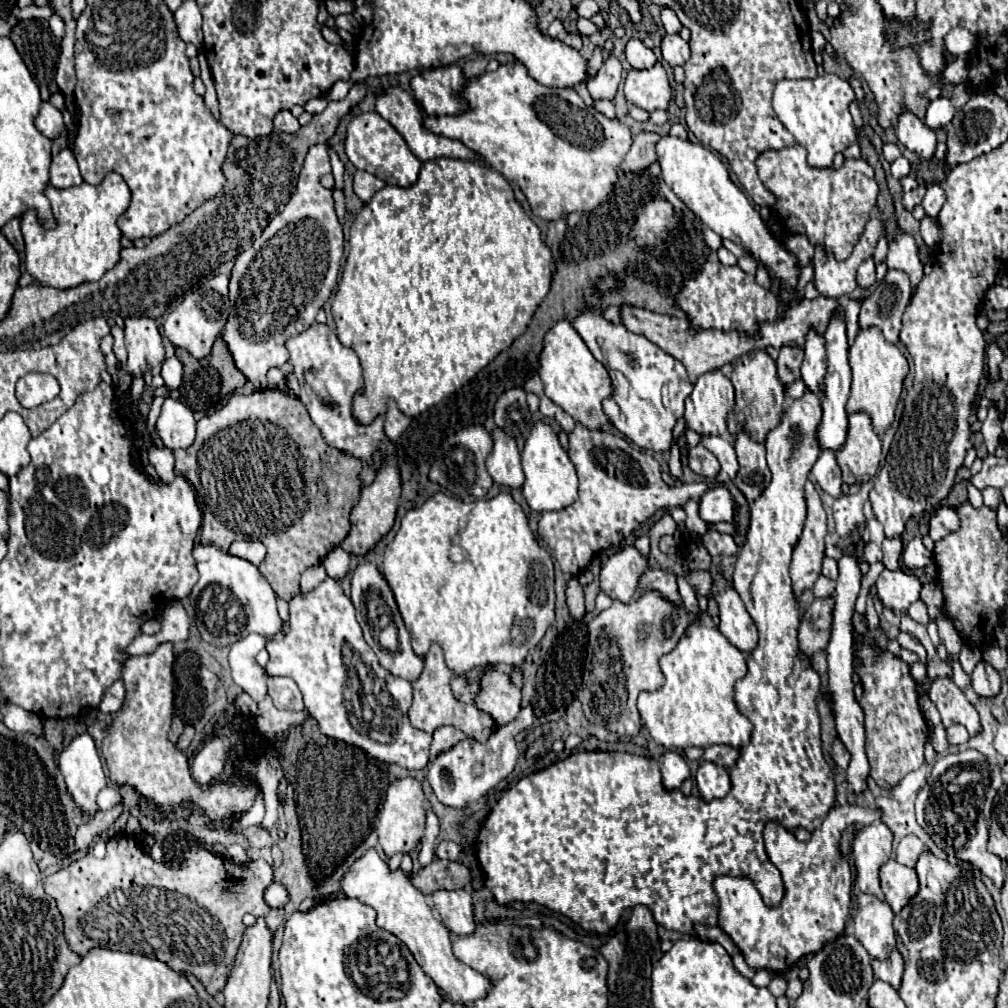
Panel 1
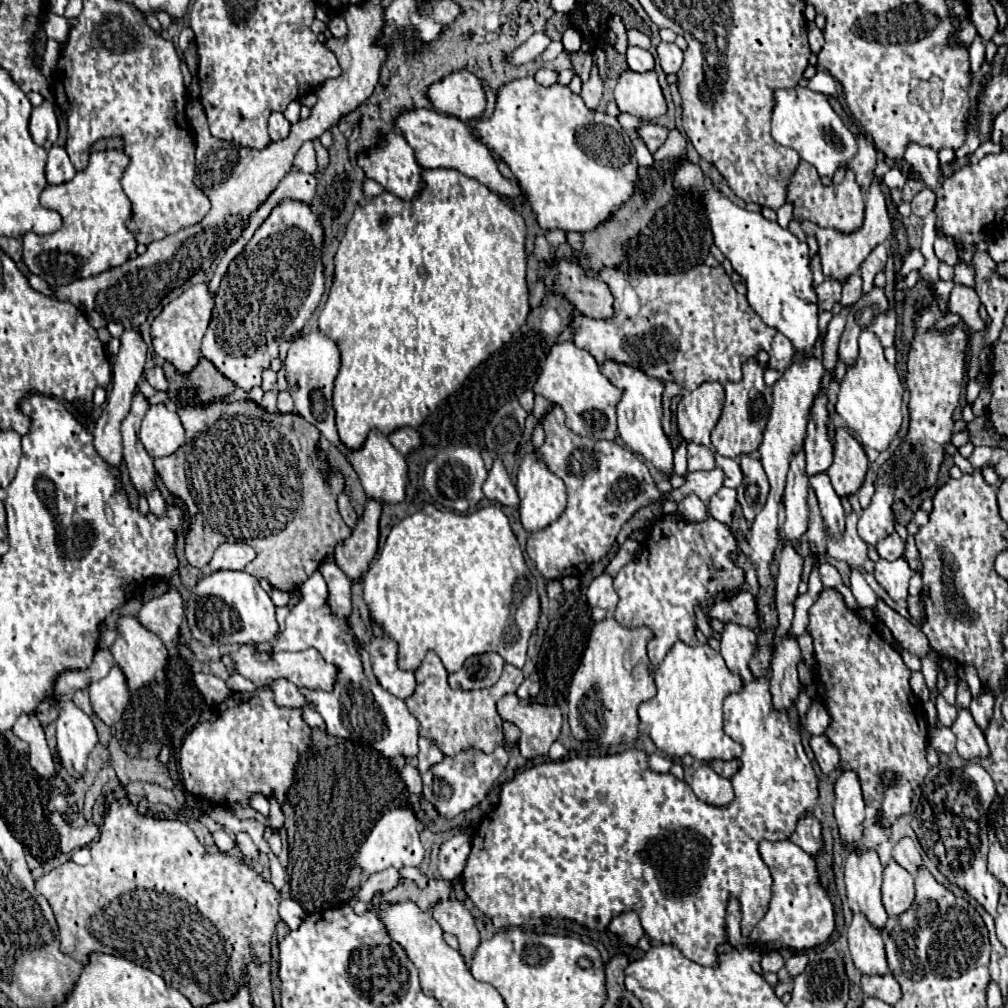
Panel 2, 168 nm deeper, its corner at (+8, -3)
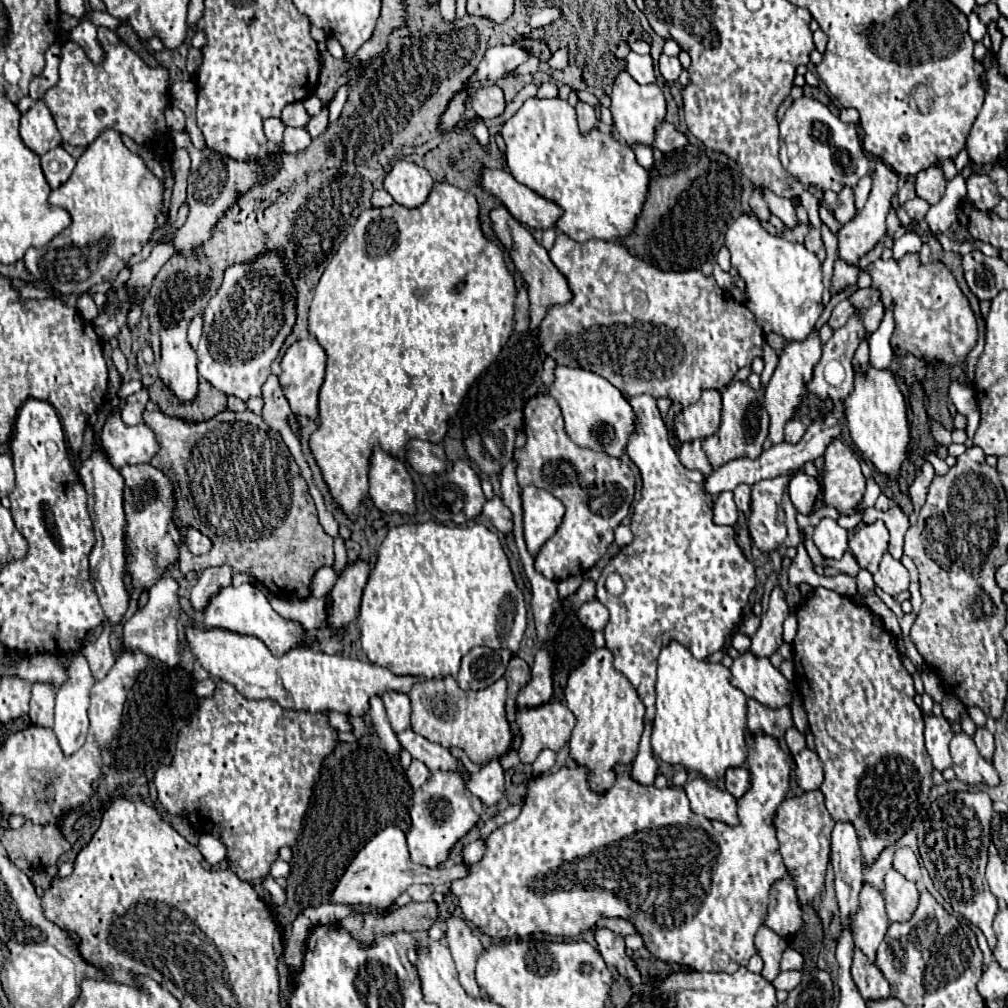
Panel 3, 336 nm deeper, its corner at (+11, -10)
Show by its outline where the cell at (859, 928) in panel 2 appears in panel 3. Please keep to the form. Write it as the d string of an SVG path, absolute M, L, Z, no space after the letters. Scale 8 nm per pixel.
M859 948L855 950L851 974L863 1000L885 1000L891 996L889 982L883 978L881 970L865 958L865 954Z

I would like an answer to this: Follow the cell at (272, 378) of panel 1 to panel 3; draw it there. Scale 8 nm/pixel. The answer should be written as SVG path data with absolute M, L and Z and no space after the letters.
M269 376L269 380L265 382L263 386L263 410L261 410L261 418L269 424L271 430L277 430L283 438L283 442L287 444L287 448L291 450L295 462L299 464L301 468L301 474L307 484L309 484L309 492L315 502L317 510L326 510L325 503L319 490L315 488L313 484L313 478L311 478L311 470L303 458L303 452L301 452L301 446L299 446L299 440L295 438L291 426L289 426L289 418L293 416L291 408L289 408L289 402L279 386L279 380L277 376Z

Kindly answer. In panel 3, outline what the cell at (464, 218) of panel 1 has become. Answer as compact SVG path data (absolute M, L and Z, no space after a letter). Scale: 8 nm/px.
M437 184L431 190L427 202L413 210L399 206L399 204L393 204L389 208L365 210L357 218L357 222L351 228L351 232L347 234L347 238L341 242L337 254L325 268L325 272L315 288L315 296L313 296L313 302L309 308L307 328L317 338L317 342L321 344L321 348L327 354L327 368L325 368L327 372L325 372L325 380L319 390L319 428L309 436L309 448L317 460L317 466L321 466L321 476L329 488L333 502L351 520L357 518L361 500L367 496L367 490L369 490L367 474L369 474L369 458L373 454L373 448L381 446L387 454L403 460L405 446L413 438L421 438L421 440L439 444L447 434L449 420L459 412L461 400L465 398L471 384L479 378L479 374L491 362L495 362L497 354L501 352L501 348L505 346L509 336L513 334L513 312L515 312L513 304L515 304L515 294L517 294L515 280L503 262L501 248L483 236L477 216L479 216L479 208L477 208L475 196L471 196L469 192L465 192L457 186L451 186L451 184Z

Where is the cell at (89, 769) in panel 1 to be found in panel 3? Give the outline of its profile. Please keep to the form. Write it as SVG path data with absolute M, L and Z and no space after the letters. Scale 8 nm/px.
M77 658L69 668L67 668L67 680L61 684L57 690L57 700L55 700L55 726L53 732L59 738L61 750L69 756L75 750L79 750L85 744L87 728L89 728L89 718L87 718L87 708L89 708L89 692L93 688L93 676L89 670L89 664L85 658Z

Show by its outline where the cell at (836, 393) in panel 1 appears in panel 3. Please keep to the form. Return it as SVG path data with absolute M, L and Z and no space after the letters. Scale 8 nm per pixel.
M797 472L793 476L793 480L789 482L791 502L797 508L797 512L801 512L805 516L811 516L817 494L819 494L819 484L817 484L817 480L813 476Z

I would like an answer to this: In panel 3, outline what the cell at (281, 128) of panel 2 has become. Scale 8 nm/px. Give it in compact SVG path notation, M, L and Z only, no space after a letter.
M267 118L265 120L265 136L271 144L279 144L283 140L283 130L285 130L285 124L281 122L281 118Z

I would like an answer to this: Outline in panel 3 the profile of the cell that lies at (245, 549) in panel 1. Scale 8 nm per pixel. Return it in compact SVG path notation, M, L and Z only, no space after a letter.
M229 566L219 568L207 568L199 574L197 584L191 590L191 604L195 610L205 610L209 604L209 598L217 594L217 590L223 590L225 586L231 586L231 570Z

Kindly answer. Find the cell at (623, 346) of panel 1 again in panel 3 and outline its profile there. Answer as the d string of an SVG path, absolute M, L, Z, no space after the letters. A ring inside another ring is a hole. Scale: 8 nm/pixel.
M641 394L639 402L633 402L629 398L629 404L633 406L637 414L637 432L629 438L627 454L637 464L643 480L641 488L641 500L633 508L631 516L631 532L633 542L627 546L621 546L617 556L609 560L609 564L603 568L601 578L597 580L597 600L607 606L611 618L605 626L605 642L607 648L613 650L613 666L617 672L621 672L637 690L641 702L645 704L645 728L639 742L639 752L633 762L633 780L639 784L653 784L657 774L657 762L649 744L649 736L653 730L653 714L655 714L655 668L657 668L657 656L663 646L669 642L679 642L685 648L691 650L691 654L697 660L707 660L713 652L723 650L729 636L737 630L739 620L743 616L745 606L749 604L749 596L757 584L755 580L755 566L745 558L741 548L735 542L735 532L731 526L717 526L713 522L713 502L715 498L711 494L705 494L705 476L695 470L687 470L675 450L671 448L667 440L667 428L661 420L661 414L657 410L657 402L653 396ZM617 572L621 574L625 582L625 592L615 600L615 596L609 596L605 590L605 578Z

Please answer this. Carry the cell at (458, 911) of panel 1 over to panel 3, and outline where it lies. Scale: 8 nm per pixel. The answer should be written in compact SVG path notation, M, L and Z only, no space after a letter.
M457 916L447 920L445 938L447 938L447 944L451 948L461 986L465 988L465 992L469 996L483 998L485 992L475 982L475 962L477 962L477 956L483 952L479 938L475 938L473 932L469 930L469 926L465 924L465 920L461 920Z

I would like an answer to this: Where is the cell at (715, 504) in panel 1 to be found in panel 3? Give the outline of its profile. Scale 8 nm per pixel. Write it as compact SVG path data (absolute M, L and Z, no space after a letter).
M721 492L715 500L713 506L713 514L715 514L715 524L727 524L727 526L735 526L739 510L733 502L733 492Z

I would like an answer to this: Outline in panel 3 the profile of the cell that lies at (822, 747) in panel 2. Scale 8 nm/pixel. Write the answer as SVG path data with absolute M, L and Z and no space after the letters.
M805 748L801 754L795 756L795 782L801 790L817 790L823 782L823 764L815 752Z

